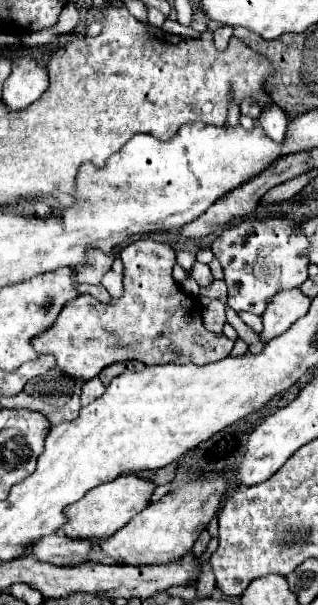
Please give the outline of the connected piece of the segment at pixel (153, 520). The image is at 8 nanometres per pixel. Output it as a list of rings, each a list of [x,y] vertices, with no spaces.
[[[195,478],[165,494],[161,500],[139,512],[125,528],[107,540],[101,540],[105,554],[121,558],[125,564],[161,564],[171,562],[187,554],[199,534],[207,528],[211,518],[217,514],[225,498],[225,478]]]

